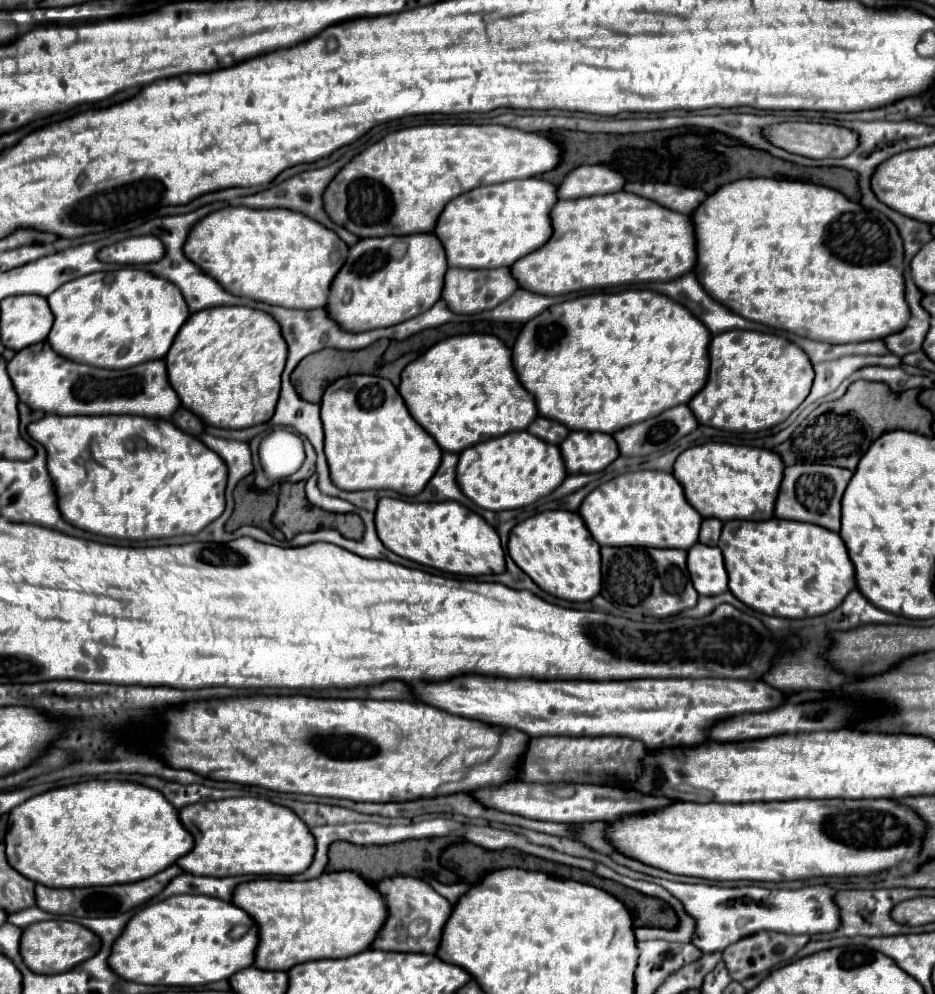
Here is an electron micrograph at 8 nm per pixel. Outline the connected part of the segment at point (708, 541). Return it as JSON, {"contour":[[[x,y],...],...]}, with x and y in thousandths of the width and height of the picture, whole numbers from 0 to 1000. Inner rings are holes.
{"contour":[[[752,522],[748,544],[752,548],[763,548],[765,550],[767,544],[769,544],[769,538],[771,538],[771,530],[773,530],[773,524],[769,524],[769,522]]]}

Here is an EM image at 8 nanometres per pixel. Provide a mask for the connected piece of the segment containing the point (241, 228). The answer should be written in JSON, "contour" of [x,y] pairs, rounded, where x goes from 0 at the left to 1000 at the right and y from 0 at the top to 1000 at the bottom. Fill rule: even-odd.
{"contour":[[[239,208],[206,226],[196,255],[249,297],[307,311],[339,311],[350,307],[350,291],[369,263],[371,246],[318,212]]]}

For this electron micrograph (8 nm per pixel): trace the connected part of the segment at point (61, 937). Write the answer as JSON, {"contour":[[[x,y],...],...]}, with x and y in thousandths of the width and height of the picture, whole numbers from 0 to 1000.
{"contour":[[[42,927],[42,929],[35,929],[35,931],[25,935],[20,957],[22,957],[25,969],[35,979],[57,981],[57,979],[67,979],[70,975],[76,975],[78,971],[99,963],[99,959],[104,959],[106,953],[108,953],[108,949],[106,949],[104,941],[97,939],[95,935],[91,935],[84,929],[76,929],[76,927]]]}

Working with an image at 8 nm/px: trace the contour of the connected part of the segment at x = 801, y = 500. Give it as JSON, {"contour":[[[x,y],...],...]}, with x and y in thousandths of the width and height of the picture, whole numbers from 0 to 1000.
{"contour":[[[846,468],[840,472],[840,480],[829,504],[829,520],[831,522],[848,522],[861,524],[870,528],[878,528],[887,534],[897,534],[899,526],[899,500],[902,494],[912,480],[912,474],[902,470],[887,468]]]}

